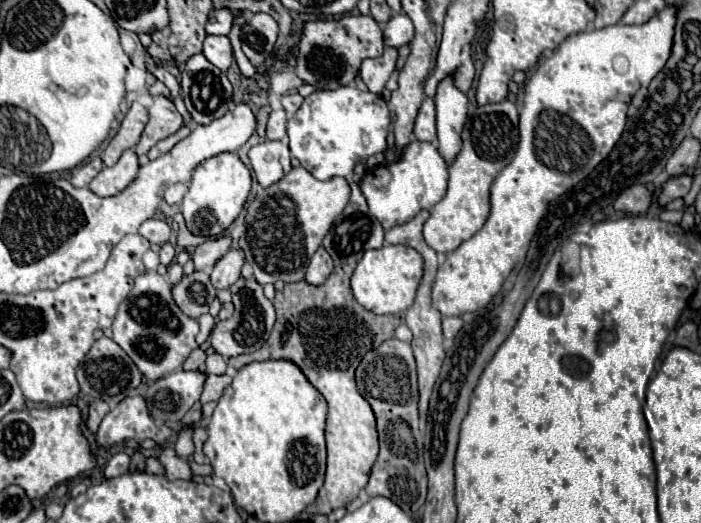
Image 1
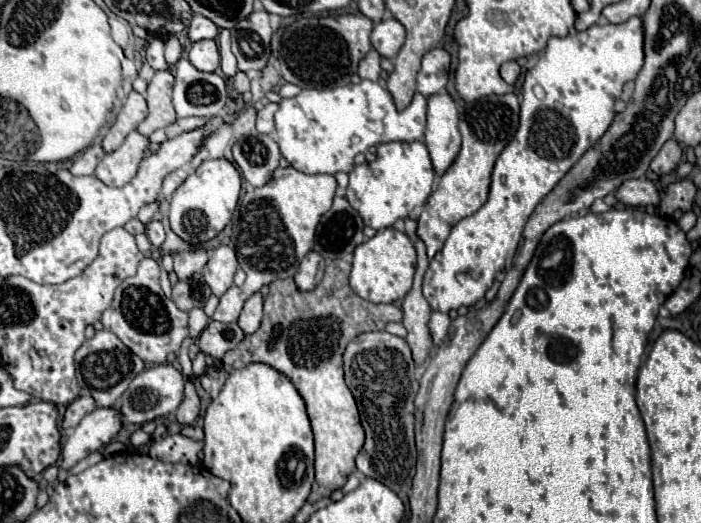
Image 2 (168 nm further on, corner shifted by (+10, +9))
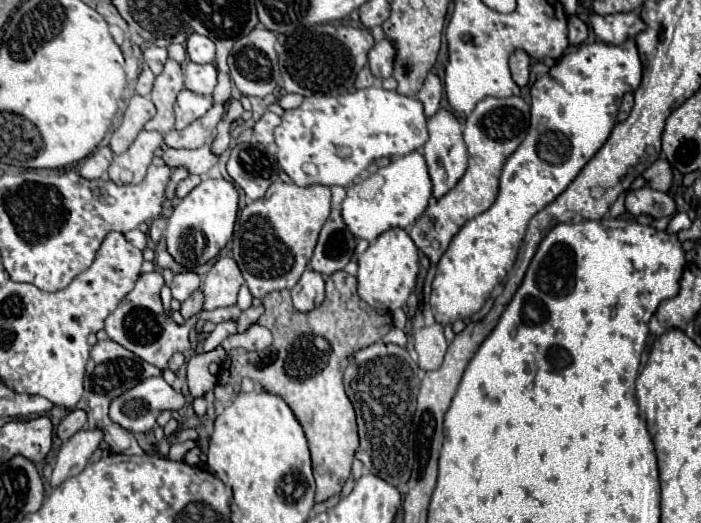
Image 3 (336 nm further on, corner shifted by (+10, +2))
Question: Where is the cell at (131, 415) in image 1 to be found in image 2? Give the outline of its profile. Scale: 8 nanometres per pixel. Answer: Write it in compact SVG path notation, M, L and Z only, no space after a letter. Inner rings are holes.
M96 407L66 439L62 449L62 467L70 469L92 451L104 449L122 429L122 413L118 407Z

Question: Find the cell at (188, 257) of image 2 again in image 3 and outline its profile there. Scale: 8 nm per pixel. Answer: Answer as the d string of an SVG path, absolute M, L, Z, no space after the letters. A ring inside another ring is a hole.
M184 272L184 274L176 274L170 290L172 290L172 298L178 302L184 302L200 284L200 278L194 272Z

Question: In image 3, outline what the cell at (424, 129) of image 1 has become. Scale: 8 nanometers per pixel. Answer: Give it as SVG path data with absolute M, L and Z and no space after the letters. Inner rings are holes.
M370 86L340 96L308 96L298 108L284 112L282 124L276 128L274 134L278 144L278 154L276 154L278 164L292 178L296 186L322 184L322 186L342 186L342 188L348 188L348 184L352 184L354 178L360 176L378 158L406 156L422 148L424 142L428 140L422 102L418 98L384 90L382 86Z

